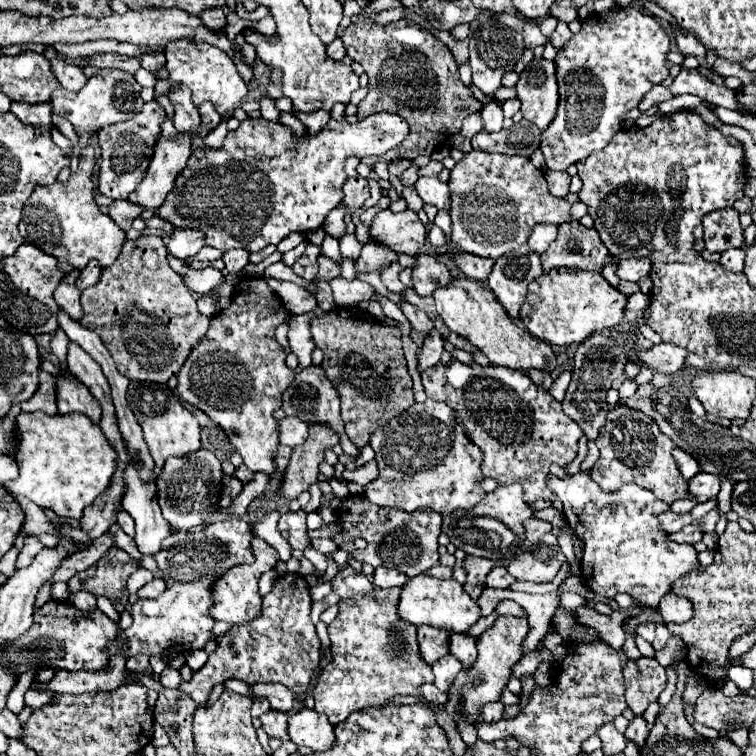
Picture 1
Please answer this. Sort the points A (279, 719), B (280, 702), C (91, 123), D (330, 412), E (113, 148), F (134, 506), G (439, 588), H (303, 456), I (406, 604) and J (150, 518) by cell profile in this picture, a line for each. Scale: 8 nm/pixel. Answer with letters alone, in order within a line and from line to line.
A
B
C
D
E
F J
G I
H

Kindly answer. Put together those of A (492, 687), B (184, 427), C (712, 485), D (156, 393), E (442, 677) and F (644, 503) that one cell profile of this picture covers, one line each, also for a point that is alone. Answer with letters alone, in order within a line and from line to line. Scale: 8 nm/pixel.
A
B D
C
E
F

